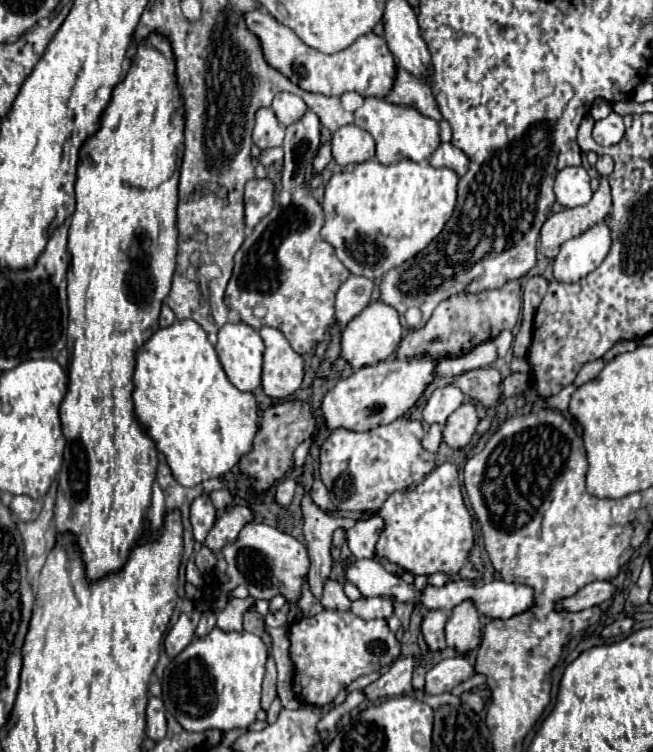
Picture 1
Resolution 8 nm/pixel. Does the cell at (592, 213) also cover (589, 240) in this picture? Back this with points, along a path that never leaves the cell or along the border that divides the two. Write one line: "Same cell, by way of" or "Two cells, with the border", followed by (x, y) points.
Two cells, with the border (551, 262), (557, 257), (561, 246), (566, 241), (582, 235), (584, 231), (593, 227), (596, 223), (608, 218)

